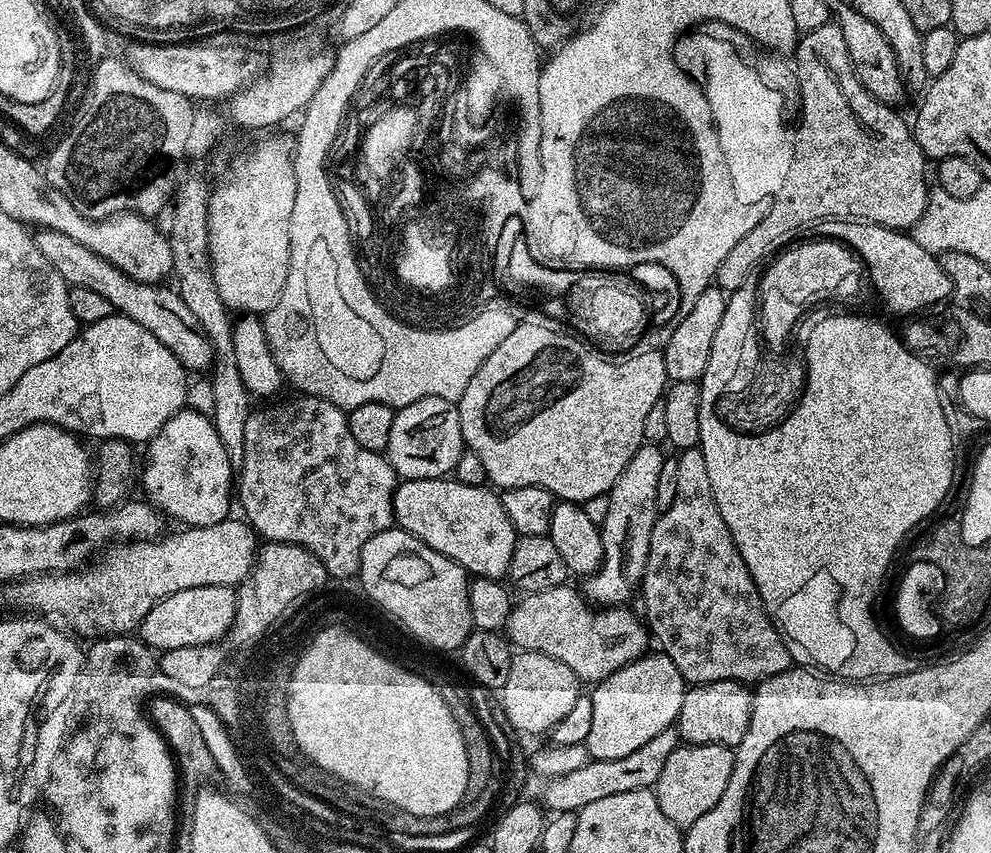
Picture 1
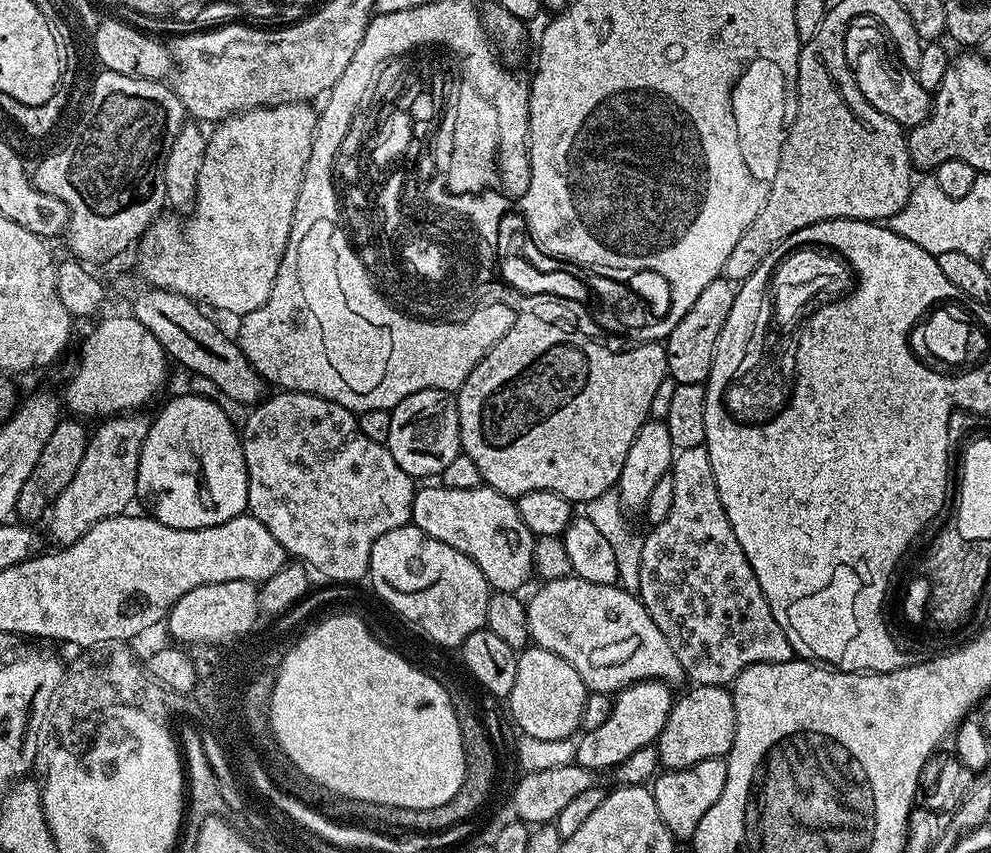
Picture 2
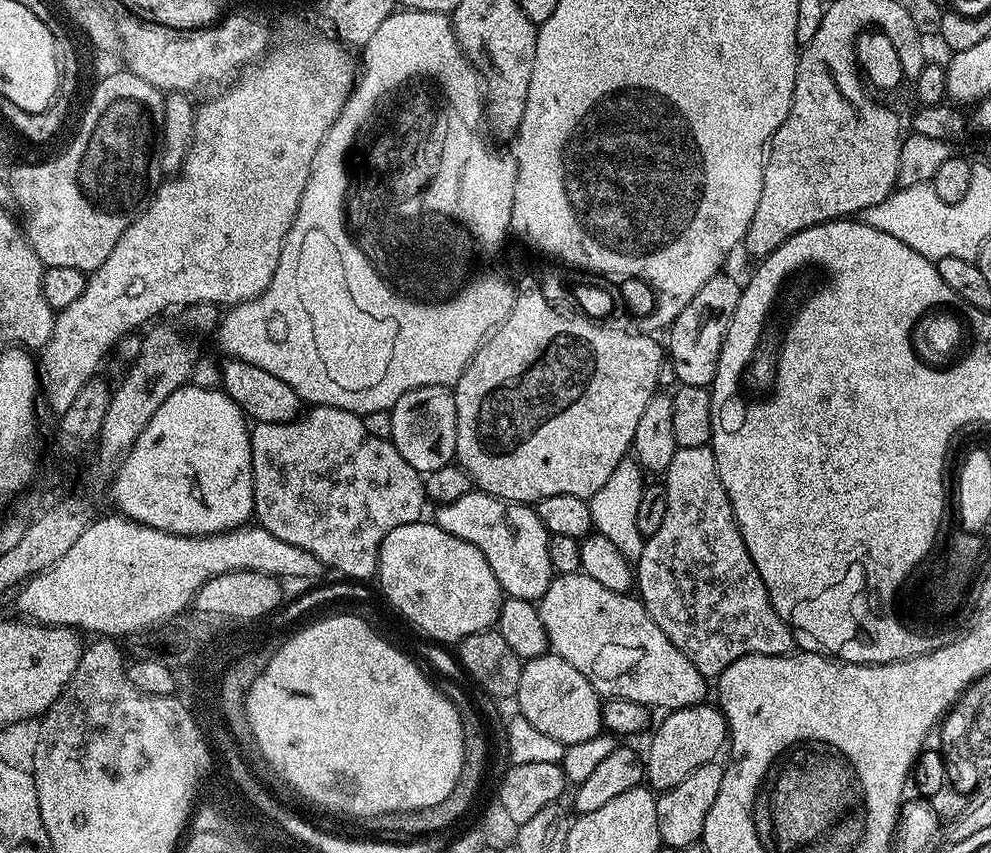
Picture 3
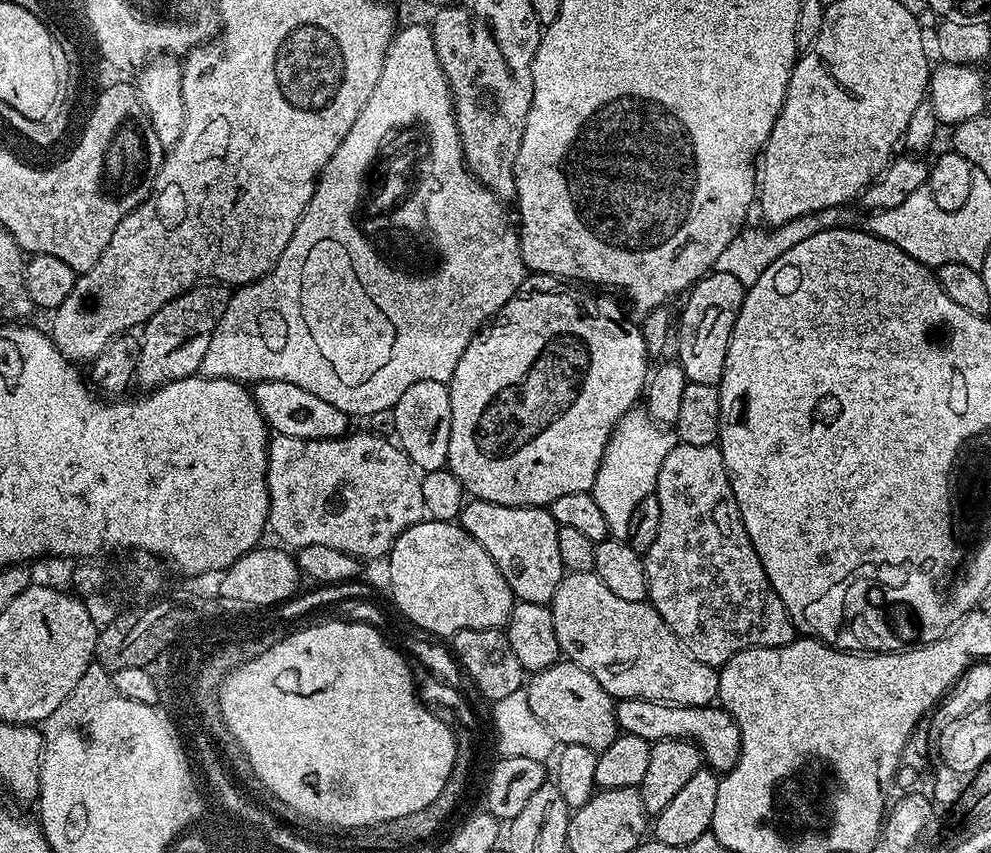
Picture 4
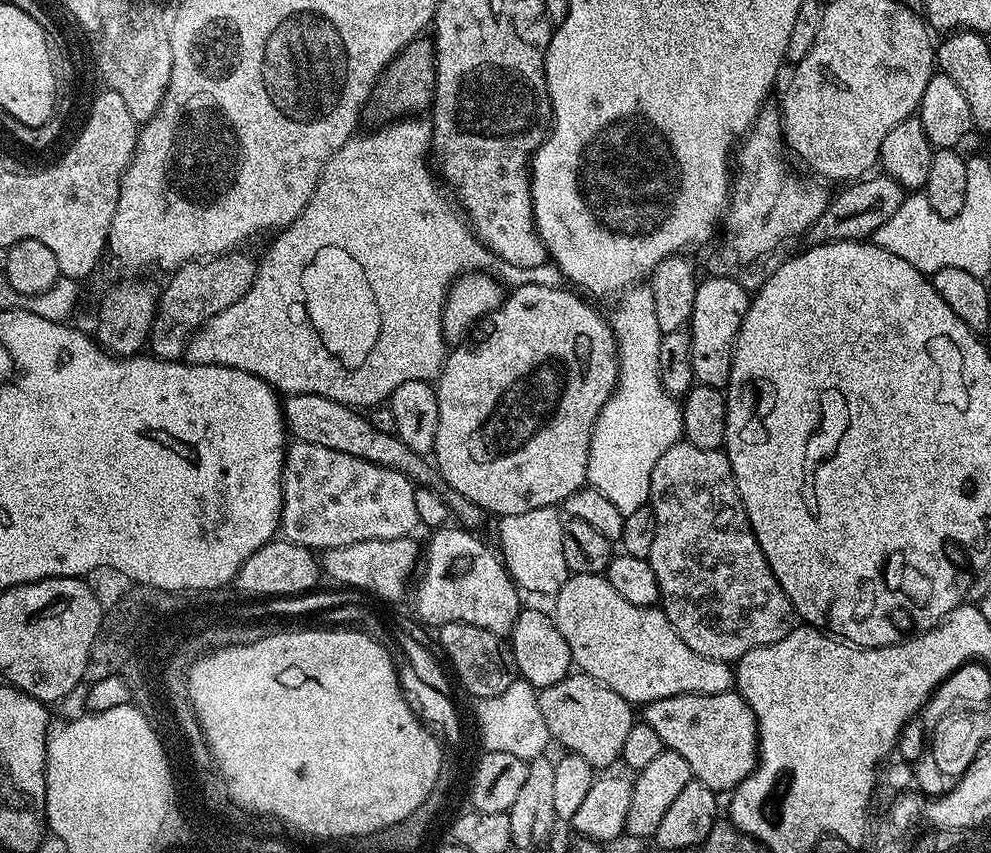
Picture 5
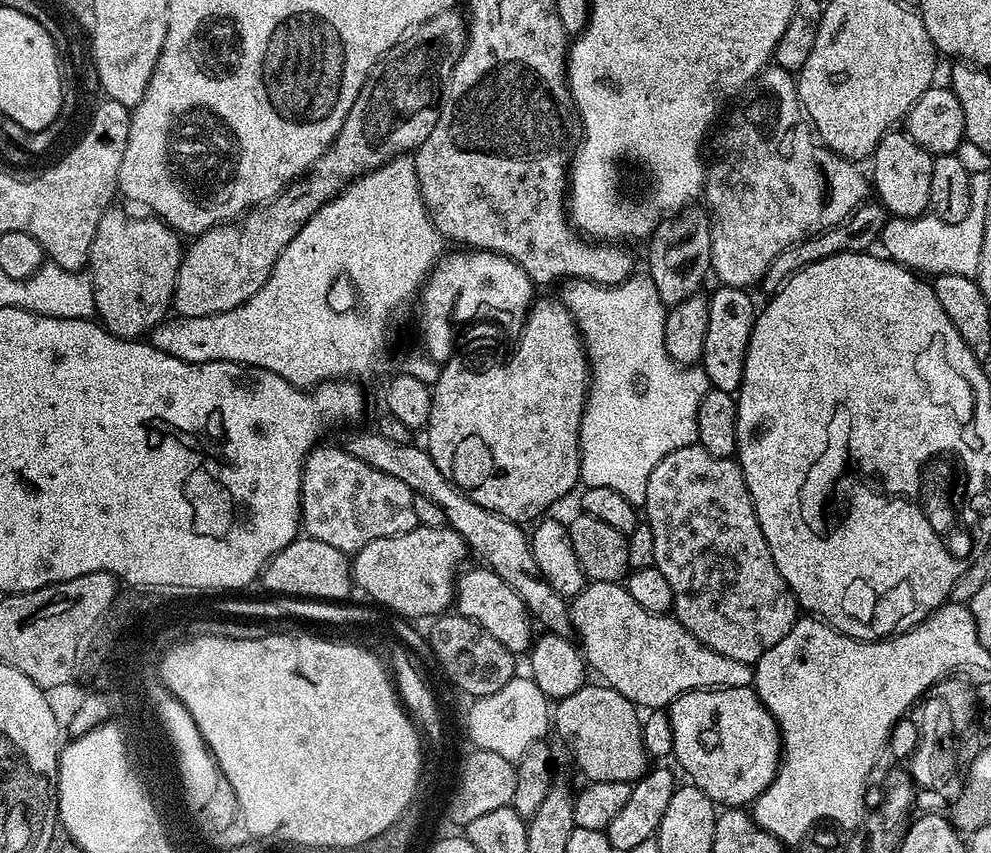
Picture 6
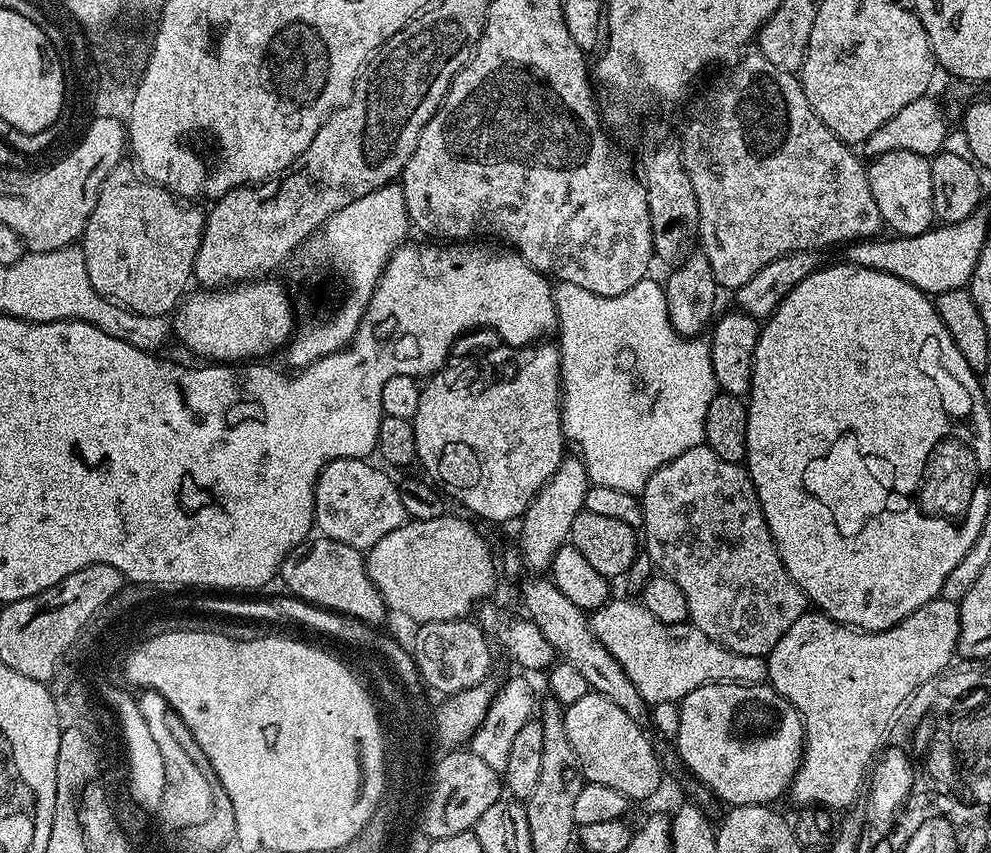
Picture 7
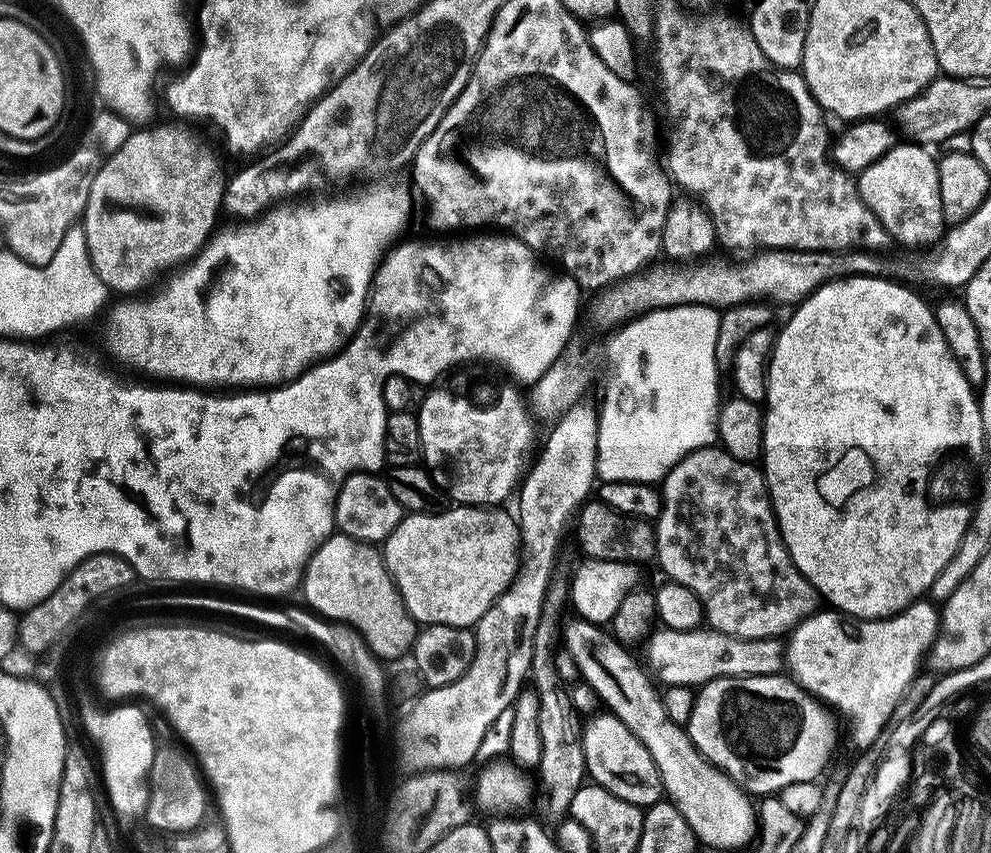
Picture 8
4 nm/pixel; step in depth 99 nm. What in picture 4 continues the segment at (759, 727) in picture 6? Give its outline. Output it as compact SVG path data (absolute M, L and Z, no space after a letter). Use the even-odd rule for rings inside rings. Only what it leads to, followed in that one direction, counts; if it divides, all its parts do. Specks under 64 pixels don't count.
M616 700L616 727L626 734L638 734L650 742L690 740L700 749L703 763L717 774L732 771L740 757L740 731L734 718L723 707L687 708L677 704L659 704L656 700Z

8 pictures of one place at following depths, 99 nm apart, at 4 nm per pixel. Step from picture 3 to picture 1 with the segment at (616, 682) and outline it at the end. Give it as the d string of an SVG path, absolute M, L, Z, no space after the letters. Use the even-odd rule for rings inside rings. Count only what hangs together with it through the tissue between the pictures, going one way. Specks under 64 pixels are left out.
M567 583L554 586L550 590L527 593L524 600L515 601L512 613L508 619L506 636L519 651L541 652L574 670L577 680L581 682L599 682L614 674L627 664L634 663L636 659L649 651L650 633L642 623L641 617L636 616L624 606L596 606L593 607L585 600L579 591L568 588Z

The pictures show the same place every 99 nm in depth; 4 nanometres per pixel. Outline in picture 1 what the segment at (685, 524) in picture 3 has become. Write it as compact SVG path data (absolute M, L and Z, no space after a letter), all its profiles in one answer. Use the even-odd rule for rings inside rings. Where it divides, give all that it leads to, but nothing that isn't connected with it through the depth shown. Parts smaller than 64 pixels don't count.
M698 446L686 449L681 451L675 459L678 462L678 487L674 493L674 502L670 502L670 506L663 509L654 522L654 530L650 534L650 554L646 558L644 578L640 581L639 586L642 596L644 592L642 616L646 621L651 639L655 643L656 640L660 643L659 651L674 662L684 681L692 686L709 684L719 680L759 682L788 671L794 664L794 660L792 660L793 649L786 643L780 629L776 627L772 617L768 615L768 611L764 609L764 603L758 594L758 586L754 586L754 578L750 578L750 570L746 570L746 562L742 562L742 554L738 554L738 546L734 546L734 538L730 538L730 530L726 530L726 522L722 522L722 514L718 514L718 506L714 502L714 490L710 490L710 477L706 471L706 458L702 458L702 450Z

